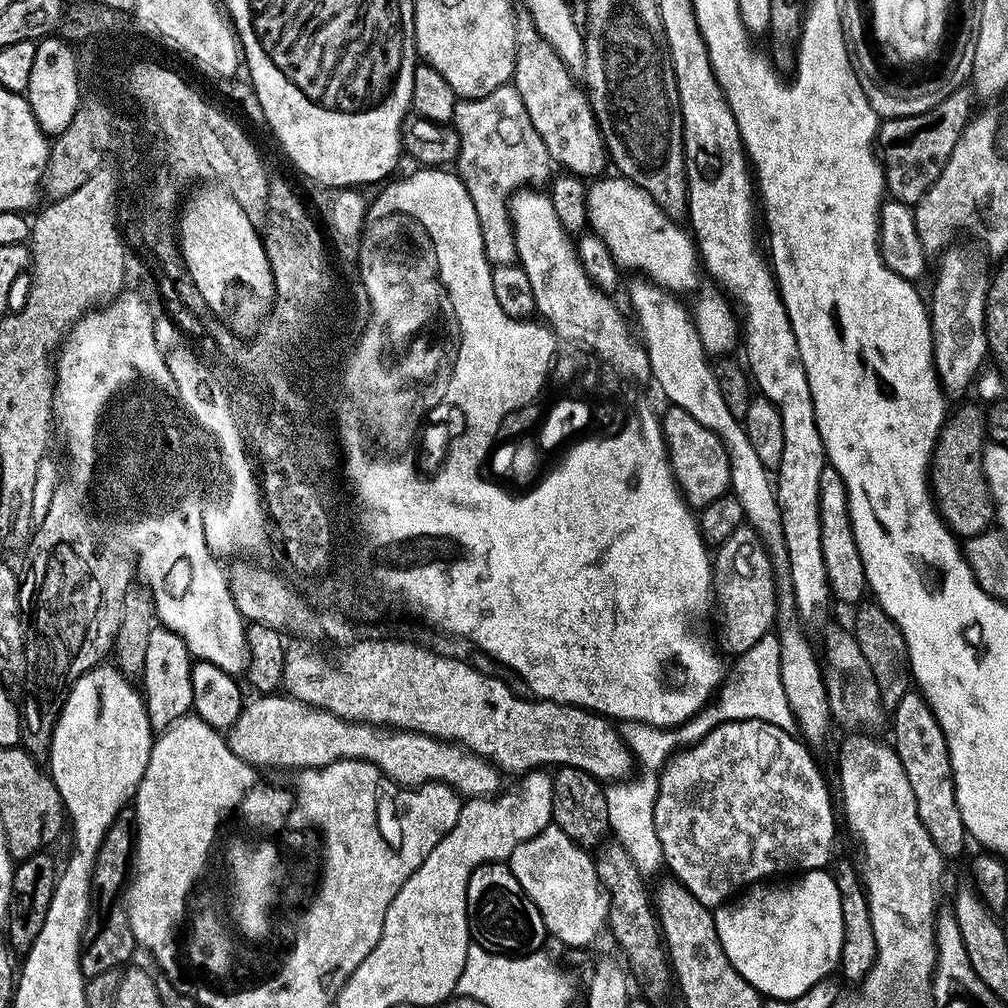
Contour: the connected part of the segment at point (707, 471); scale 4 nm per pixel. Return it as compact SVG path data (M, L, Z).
M665 407L662 415L664 441L668 450L668 459L672 465L672 472L684 499L693 509L701 510L729 491L732 483L732 471L728 461L728 451L716 433L710 431L702 422L690 418L686 410Z

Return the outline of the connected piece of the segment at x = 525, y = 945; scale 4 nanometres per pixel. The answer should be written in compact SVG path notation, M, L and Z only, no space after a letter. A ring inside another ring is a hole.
M504 862L484 864L473 870L468 883L468 931L471 939L484 948L493 948L513 956L526 956L529 952L539 952L545 947L543 944L546 941L546 929L542 914L536 903L526 894L526 890L522 890L518 878L514 878L511 867Z

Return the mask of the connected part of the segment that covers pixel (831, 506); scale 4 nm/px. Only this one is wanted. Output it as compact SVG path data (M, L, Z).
M826 464L822 470L820 490L820 525L822 526L822 552L824 565L827 568L829 589L836 597L846 603L857 605L867 593L864 562L861 560L856 539L853 536L852 522L848 512L848 492L845 482L834 468Z

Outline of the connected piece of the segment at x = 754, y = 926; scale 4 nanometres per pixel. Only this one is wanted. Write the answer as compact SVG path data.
M809 868L796 878L793 884L784 884L781 888L753 887L721 904L712 914L718 942L722 950L726 950L726 958L730 958L734 970L738 970L738 974L742 974L742 978L746 978L746 982L750 982L750 986L759 990L764 998L794 1000L816 983L829 979L840 964L844 923L842 898L838 894L835 875L822 868Z

